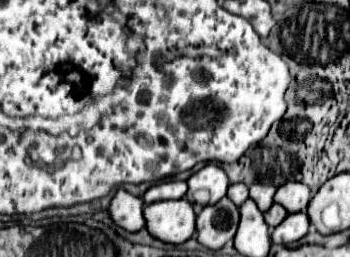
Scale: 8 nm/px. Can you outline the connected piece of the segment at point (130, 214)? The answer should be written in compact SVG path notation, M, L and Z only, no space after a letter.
M117 189L109 203L109 217L117 227L123 227L129 233L135 233L145 227L143 219L143 201L125 189Z

